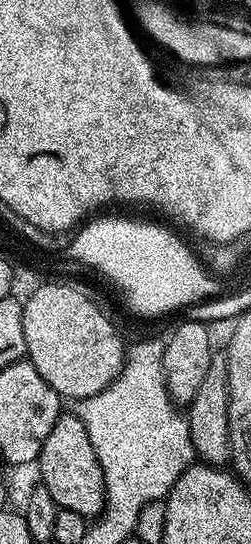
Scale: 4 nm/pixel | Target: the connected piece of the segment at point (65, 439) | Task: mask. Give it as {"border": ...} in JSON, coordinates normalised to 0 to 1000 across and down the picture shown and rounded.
{"border":[[[243,761],[231,776],[215,776],[215,790],[199,790],[199,805],[183,805],[159,829],[155,860],[155,888],[199,901],[199,915],[215,915],[227,936],[287,938],[347,952],[378,952],[418,939],[406,857],[390,857],[343,783],[327,783],[295,761]]]}

